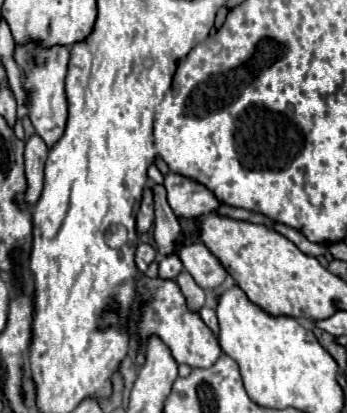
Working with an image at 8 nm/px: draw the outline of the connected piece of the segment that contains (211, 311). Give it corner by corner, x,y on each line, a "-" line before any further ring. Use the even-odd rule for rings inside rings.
207,304
207,306
203,306
201,308
201,312
199,312
199,316
201,316
201,320
217,334
219,332
219,326
217,326
217,316
215,316
215,308
211,308
211,304

